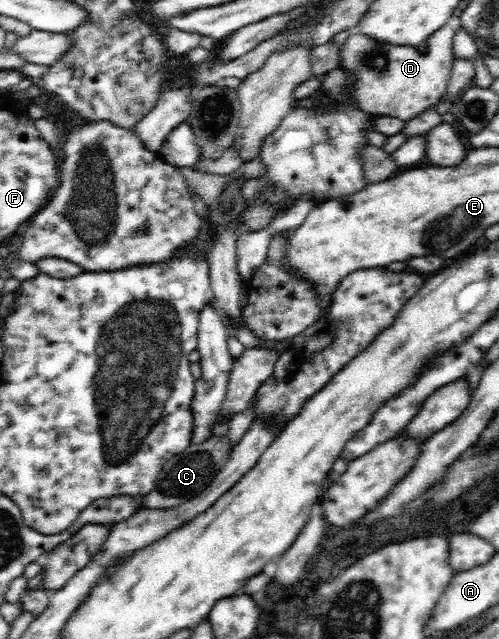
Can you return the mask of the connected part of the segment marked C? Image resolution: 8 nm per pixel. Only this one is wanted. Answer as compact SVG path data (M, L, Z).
M228 434L219 437L214 435L206 440L204 444L189 444L187 449L180 454L168 459L164 463L154 490L141 498L138 510L146 508L173 508L180 504L195 499L201 492L204 492L211 484L220 469L231 459L231 452L234 443L230 441Z

